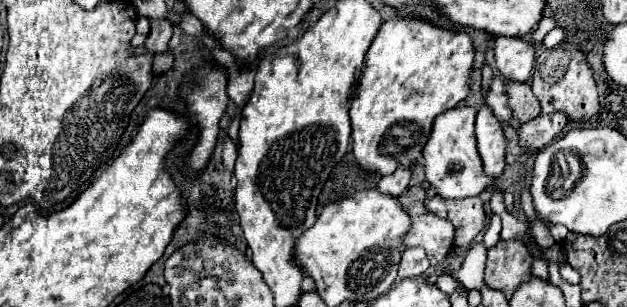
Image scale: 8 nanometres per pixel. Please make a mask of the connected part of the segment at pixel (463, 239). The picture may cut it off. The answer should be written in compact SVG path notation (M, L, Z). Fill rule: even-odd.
M436 195L436 197L426 199L424 207L426 207L426 211L430 211L438 217L444 217L454 225L454 229L456 229L454 243L452 243L454 251L468 249L486 225L486 215L484 215L480 197L452 201L452 199L444 199L444 197Z

